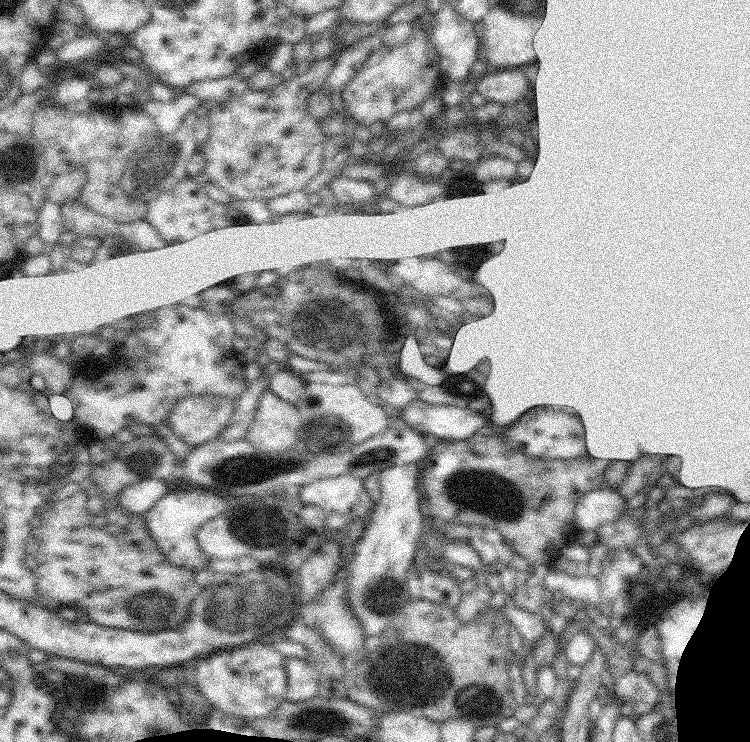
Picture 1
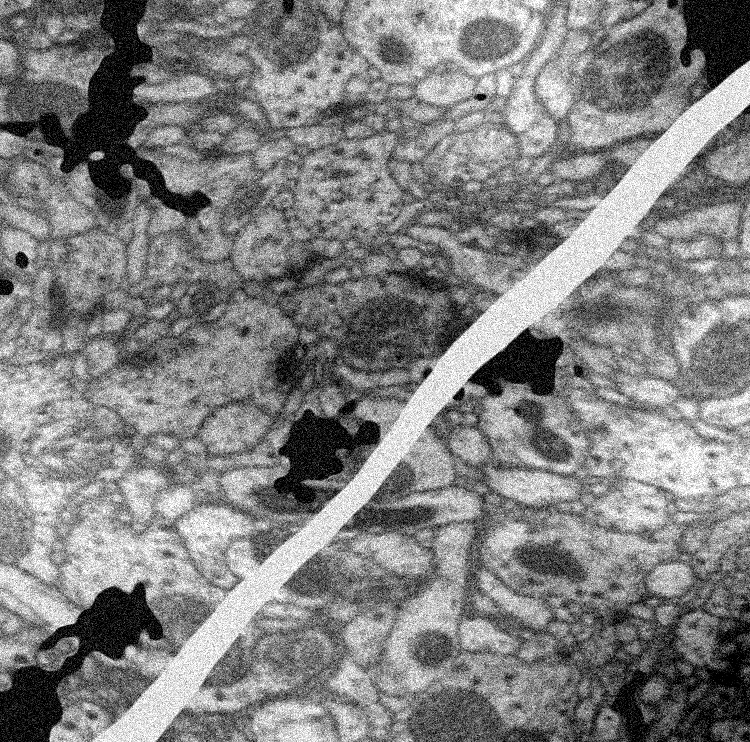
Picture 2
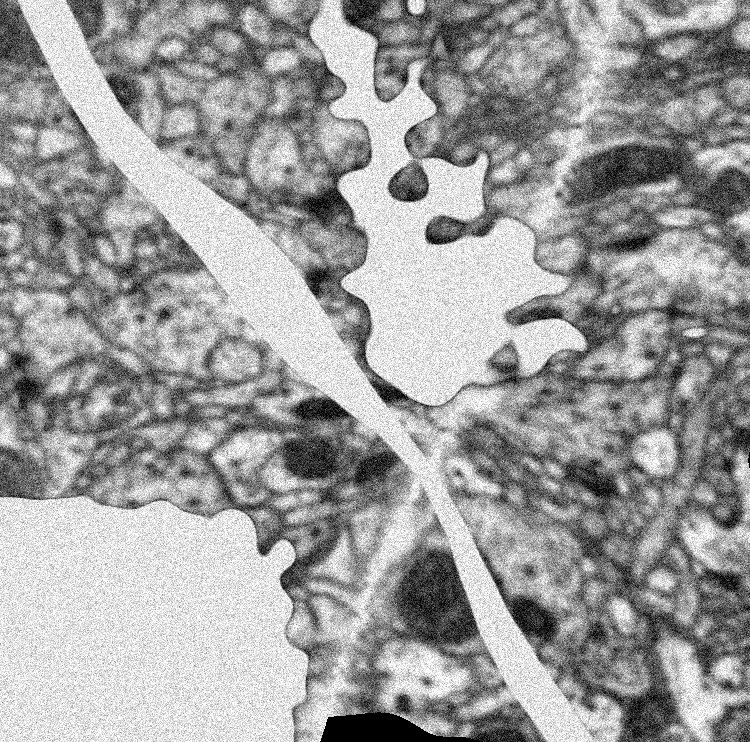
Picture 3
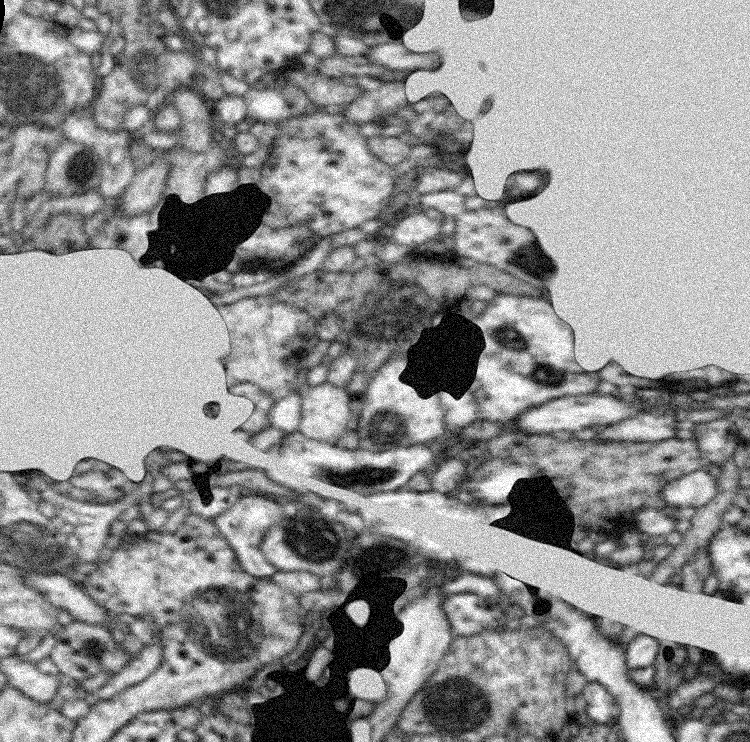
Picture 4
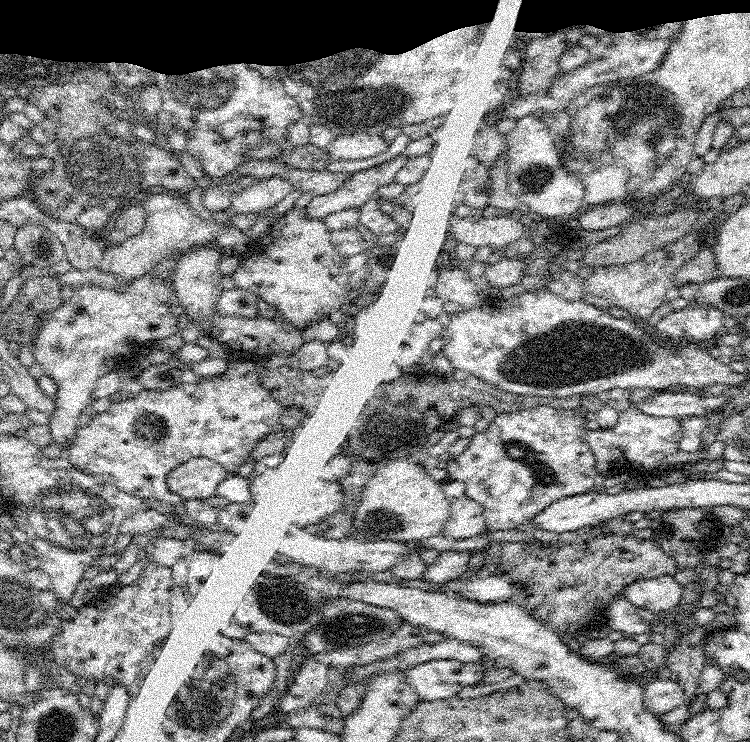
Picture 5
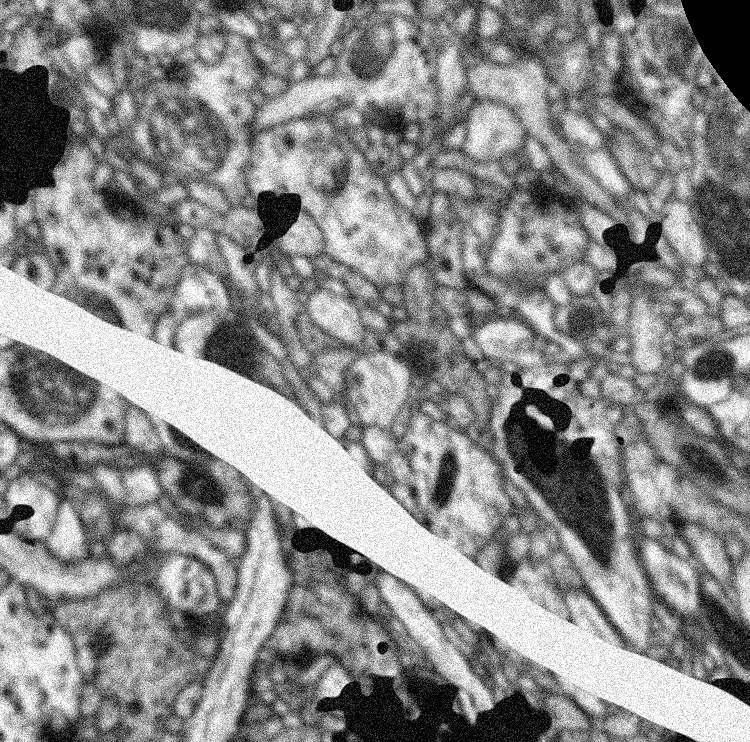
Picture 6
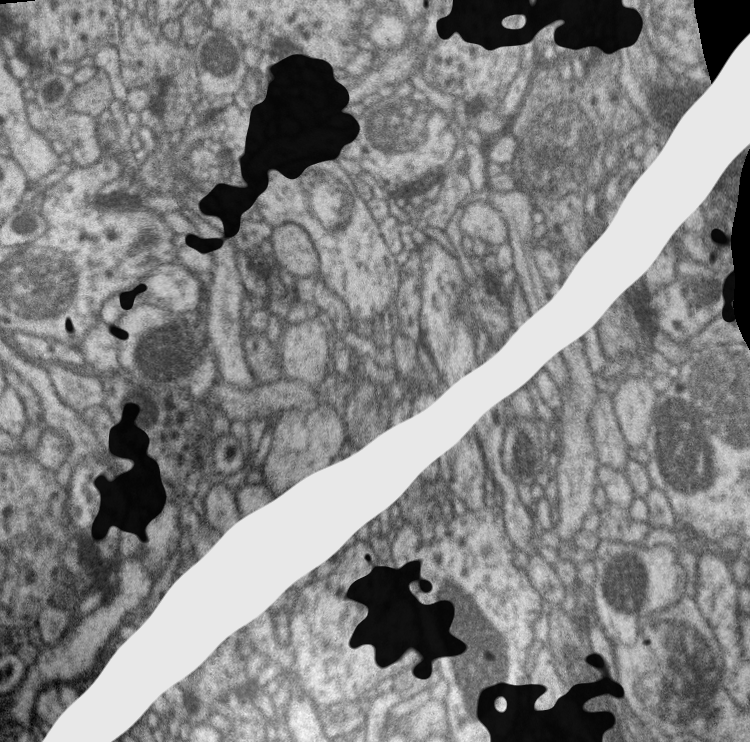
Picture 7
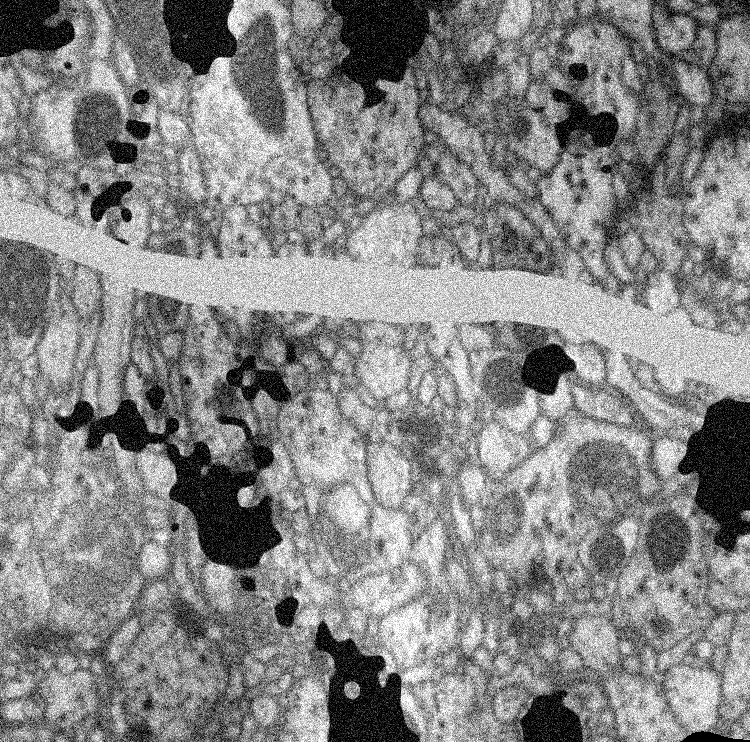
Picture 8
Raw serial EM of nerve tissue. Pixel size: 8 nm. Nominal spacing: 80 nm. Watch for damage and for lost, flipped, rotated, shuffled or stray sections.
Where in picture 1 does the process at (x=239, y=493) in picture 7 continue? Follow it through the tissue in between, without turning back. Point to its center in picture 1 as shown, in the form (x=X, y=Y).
(x=396, y=392)

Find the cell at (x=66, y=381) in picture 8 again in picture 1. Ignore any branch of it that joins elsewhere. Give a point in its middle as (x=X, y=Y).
(x=375, y=1)

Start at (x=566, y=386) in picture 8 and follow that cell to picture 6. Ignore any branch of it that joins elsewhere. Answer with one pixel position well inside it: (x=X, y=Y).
(x=140, y=436)

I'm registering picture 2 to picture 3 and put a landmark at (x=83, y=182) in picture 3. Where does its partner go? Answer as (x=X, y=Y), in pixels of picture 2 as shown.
(x=100, y=257)

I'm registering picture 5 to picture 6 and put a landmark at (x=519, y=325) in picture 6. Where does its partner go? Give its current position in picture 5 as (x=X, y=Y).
(x=362, y=308)

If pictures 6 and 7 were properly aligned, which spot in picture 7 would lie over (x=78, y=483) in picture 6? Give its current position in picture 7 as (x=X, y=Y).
(x=28, y=374)

